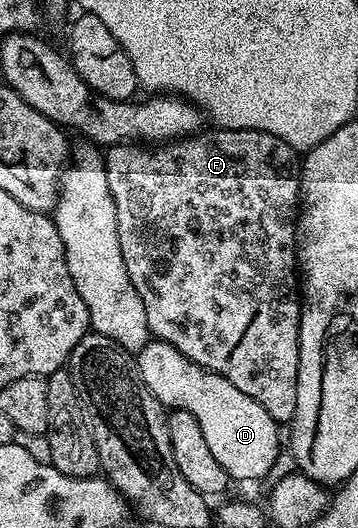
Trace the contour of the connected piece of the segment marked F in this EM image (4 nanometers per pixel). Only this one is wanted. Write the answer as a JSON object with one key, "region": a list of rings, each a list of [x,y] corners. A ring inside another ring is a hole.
{"region":[[[202,129],[195,135],[160,145],[114,143],[104,152],[107,185],[115,201],[115,221],[119,225],[119,249],[123,249],[123,265],[127,265],[130,281],[135,285],[147,313],[149,334],[179,349],[183,357],[207,371],[223,376],[239,393],[247,393],[278,425],[292,424],[297,396],[297,370],[301,352],[301,309],[299,268],[297,266],[297,216],[301,198],[301,163],[298,152],[287,141],[262,131],[226,131]]]}

